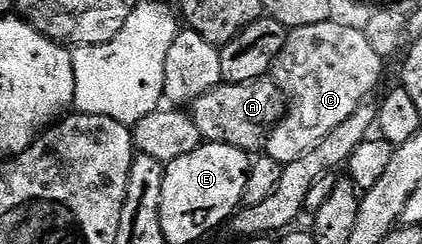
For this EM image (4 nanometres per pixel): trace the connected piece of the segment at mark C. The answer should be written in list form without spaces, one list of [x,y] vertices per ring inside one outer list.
[[[332,20],[291,30],[285,48],[270,73],[287,98],[287,112],[267,138],[266,157],[277,160],[285,167],[313,152],[313,148],[317,148],[317,144],[321,144],[321,140],[337,128],[337,124],[349,120],[349,116],[353,116],[353,112],[370,99],[367,97],[378,88],[383,78],[383,64],[385,58],[377,53],[359,26],[346,26],[343,22]]]

